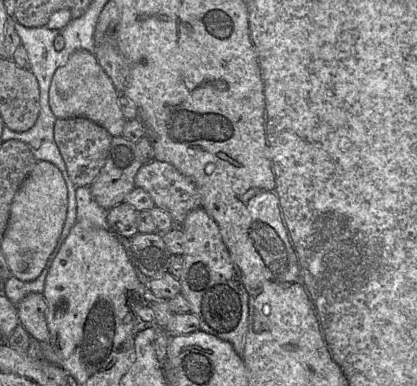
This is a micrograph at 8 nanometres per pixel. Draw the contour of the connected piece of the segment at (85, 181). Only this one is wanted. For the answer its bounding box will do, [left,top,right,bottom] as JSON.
[54,117,112,186]

